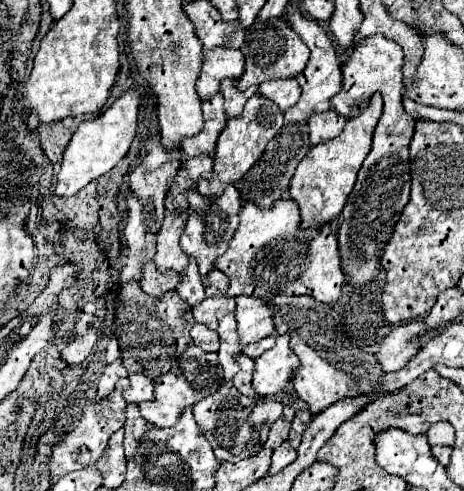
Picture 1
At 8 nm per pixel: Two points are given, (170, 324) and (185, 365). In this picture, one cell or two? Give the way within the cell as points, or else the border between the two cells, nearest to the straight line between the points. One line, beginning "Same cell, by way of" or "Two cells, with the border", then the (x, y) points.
Two cells, with the border (154, 384), (160, 376), (171, 371), (176, 360), (183, 356), (188, 346), (193, 343)

